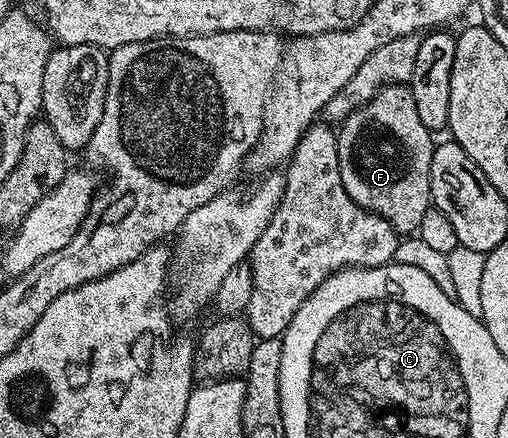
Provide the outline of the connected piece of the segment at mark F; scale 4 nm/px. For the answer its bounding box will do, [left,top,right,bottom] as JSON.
[336,85,434,236]

